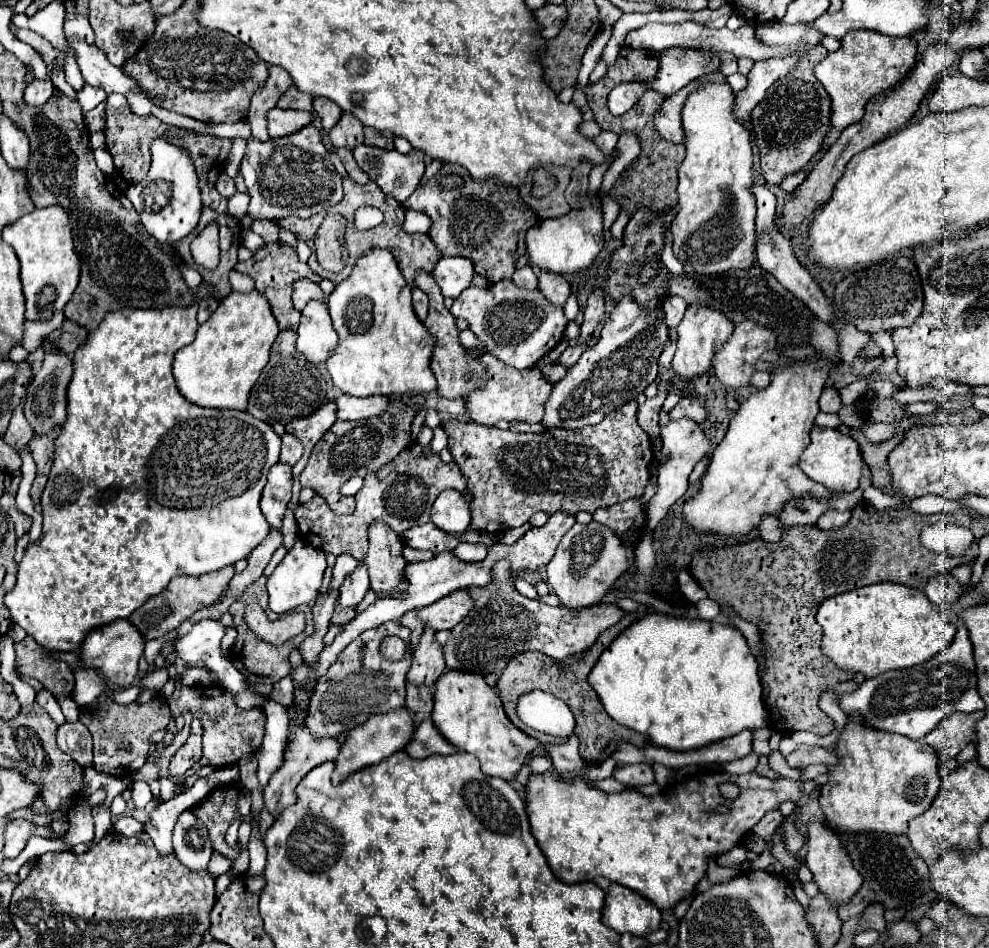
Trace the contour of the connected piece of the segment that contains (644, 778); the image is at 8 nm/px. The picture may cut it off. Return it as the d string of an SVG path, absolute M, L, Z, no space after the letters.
M640 763L640 765L616 765L616 773L612 773L612 777L618 783L622 783L624 787L640 787L640 785L654 783L654 771L646 763Z

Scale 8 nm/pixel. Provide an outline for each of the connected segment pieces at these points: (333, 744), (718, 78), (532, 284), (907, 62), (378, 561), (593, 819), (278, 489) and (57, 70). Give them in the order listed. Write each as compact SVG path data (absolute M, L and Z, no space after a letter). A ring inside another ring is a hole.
M300 721L298 725L294 725L290 729L290 735L288 735L288 743L286 743L286 749L284 749L284 763L282 767L272 775L268 787L264 789L264 803L268 807L268 811L278 817L282 813L282 809L286 809L288 805L292 805L296 801L296 795L294 795L294 787L300 783L300 779L310 771L314 769L316 765L324 763L324 761L330 761L336 757L336 753L340 751L340 745L344 743L344 735L340 737L324 737L324 741L316 741L316 737L312 737L312 733L308 733L308 727L304 727L304 721Z
M712 71L706 77L698 77L696 81L692 81L690 85L686 85L684 89L676 91L674 95L670 95L664 105L660 107L660 111L654 115L654 125L658 129L658 133L672 143L682 143L684 141L684 129L682 129L682 121L680 121L680 111L684 107L684 101L688 99L690 93L694 93L698 87L706 85L706 83L724 83L726 77L724 73Z
M530 267L518 269L518 271L514 273L512 281L514 281L514 285L520 287L520 289L538 289L538 277L536 277L536 273L532 273Z
M870 29L848 31L840 39L840 49L834 53L828 53L826 59L814 67L816 79L824 85L824 89L828 91L828 95L832 99L832 119L830 119L832 129L830 129L828 137L824 139L824 149L818 155L814 155L814 159L800 173L788 175L782 181L780 189L784 189L786 193L792 193L804 181L804 177L808 175L812 165L822 157L822 153L828 149L828 145L838 139L842 129L862 119L864 105L868 103L868 99L876 93L884 93L892 85L896 85L902 77L906 77L906 73L912 69L914 63L916 63L916 39L914 37L890 37L890 35L870 31Z
M386 523L370 525L370 549L360 563L370 573L370 589L380 595L392 595L408 567L402 555L402 541Z
M556 771L532 775L528 783L526 795L526 811L532 825L532 835L538 841L538 847L546 855L546 861L554 875L564 883L582 883L594 881L596 877L606 877L612 883L620 883L648 901L652 901L660 911L672 911L682 899L692 897L696 893L696 885L702 877L706 877L708 863L714 855L722 855L732 851L752 827L768 813L778 809L780 803L792 801L798 803L802 797L804 781L794 779L768 779L758 775L756 771L730 777L728 773L706 773L688 779L688 787L672 787L654 797L646 797L634 789L624 789L618 793L604 793L588 787L584 779L576 779L572 783L560 781ZM732 781L740 787L740 795L736 799L726 799L720 795L720 783ZM726 803L732 813L720 815L714 809Z
M276 463L268 473L268 483L262 491L260 509L274 529L282 529L282 519L286 513L286 505L292 497L292 467L284 463Z
M49 64L47 67L53 84L69 98L76 99L77 92L74 91L74 89L66 82L65 74L62 68L54 64Z

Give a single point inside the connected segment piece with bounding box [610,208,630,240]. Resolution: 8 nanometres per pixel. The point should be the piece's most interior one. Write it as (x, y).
(617, 229)

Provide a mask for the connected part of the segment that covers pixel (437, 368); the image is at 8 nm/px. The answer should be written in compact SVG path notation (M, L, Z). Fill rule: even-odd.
M418 273L416 287L420 287L430 297L430 311L428 311L424 325L436 337L436 347L434 347L434 355L432 355L432 371L438 381L436 391L440 397L446 397L446 399L464 399L464 393L470 393L472 389L480 389L480 385L484 385L484 367L480 365L480 355L472 355L462 347L462 343L458 339L456 319L444 307L444 297L442 297L440 287L436 285L434 277L428 273Z

